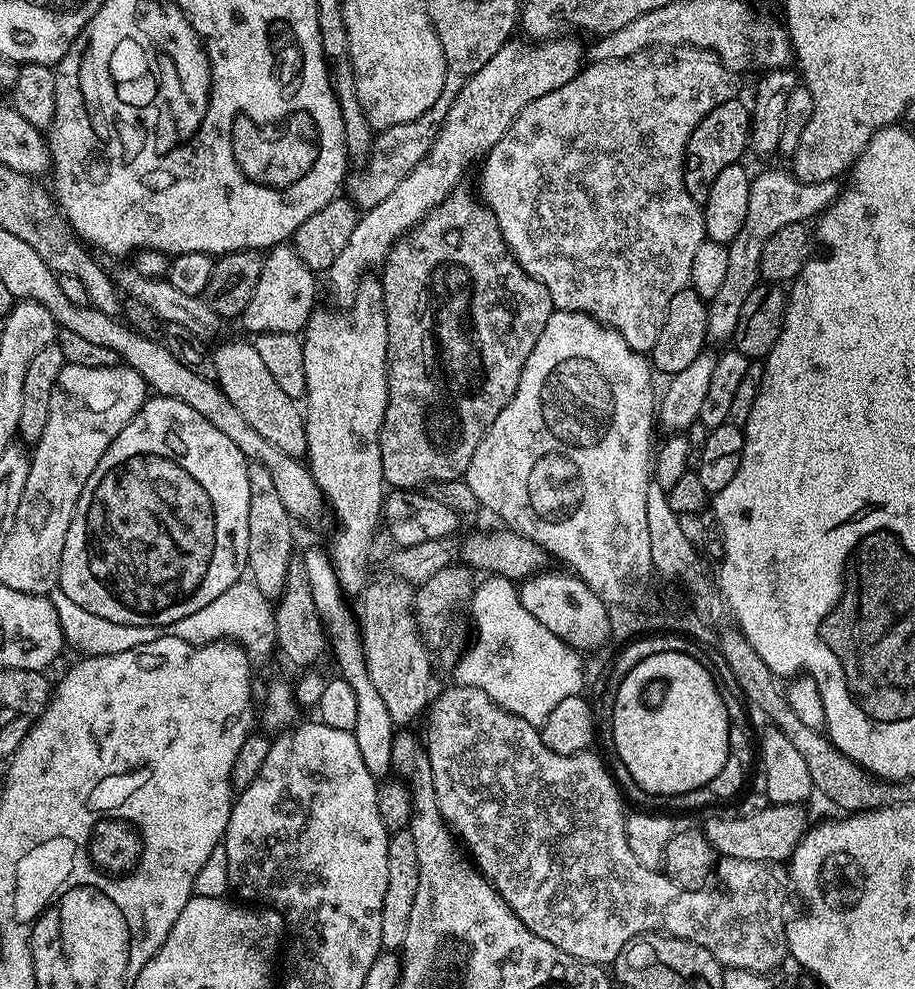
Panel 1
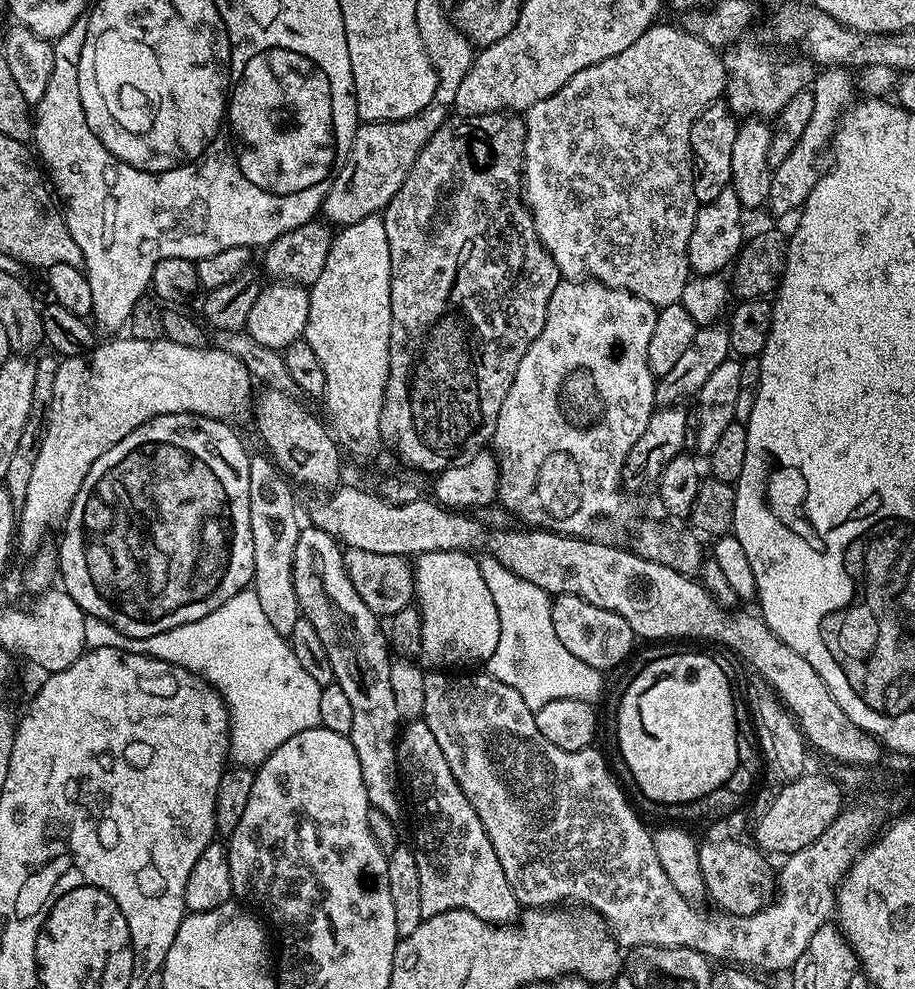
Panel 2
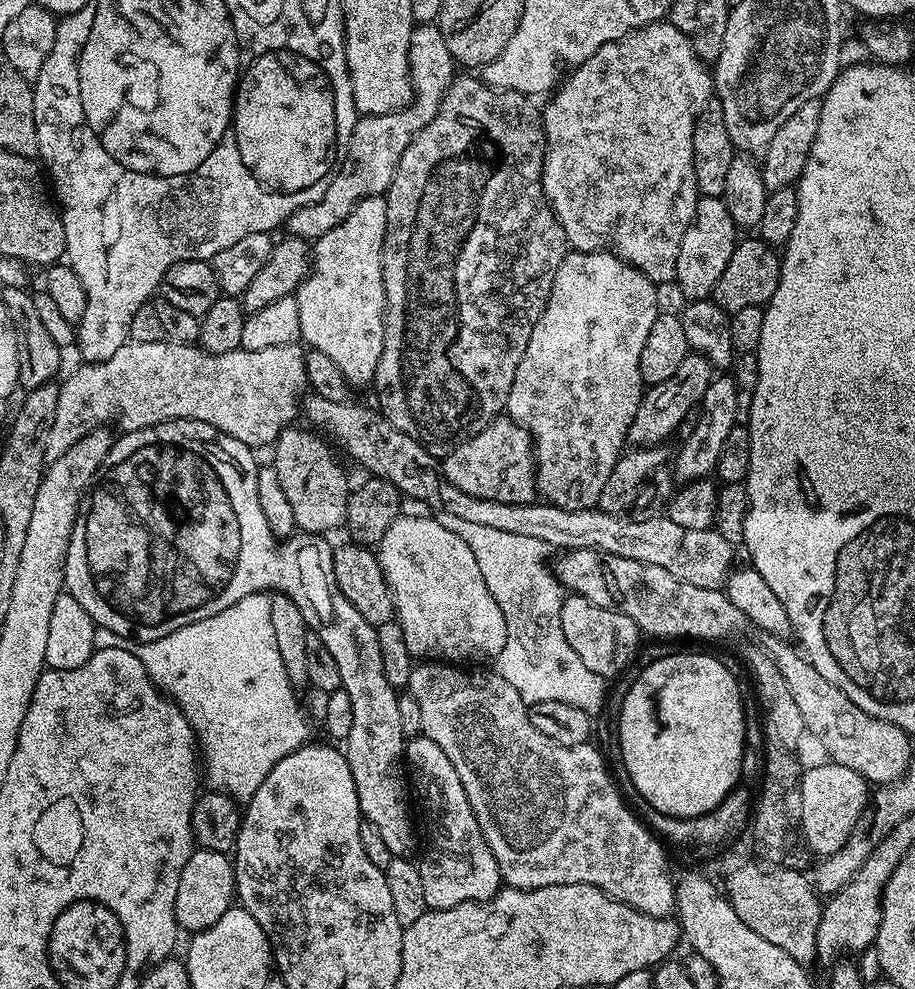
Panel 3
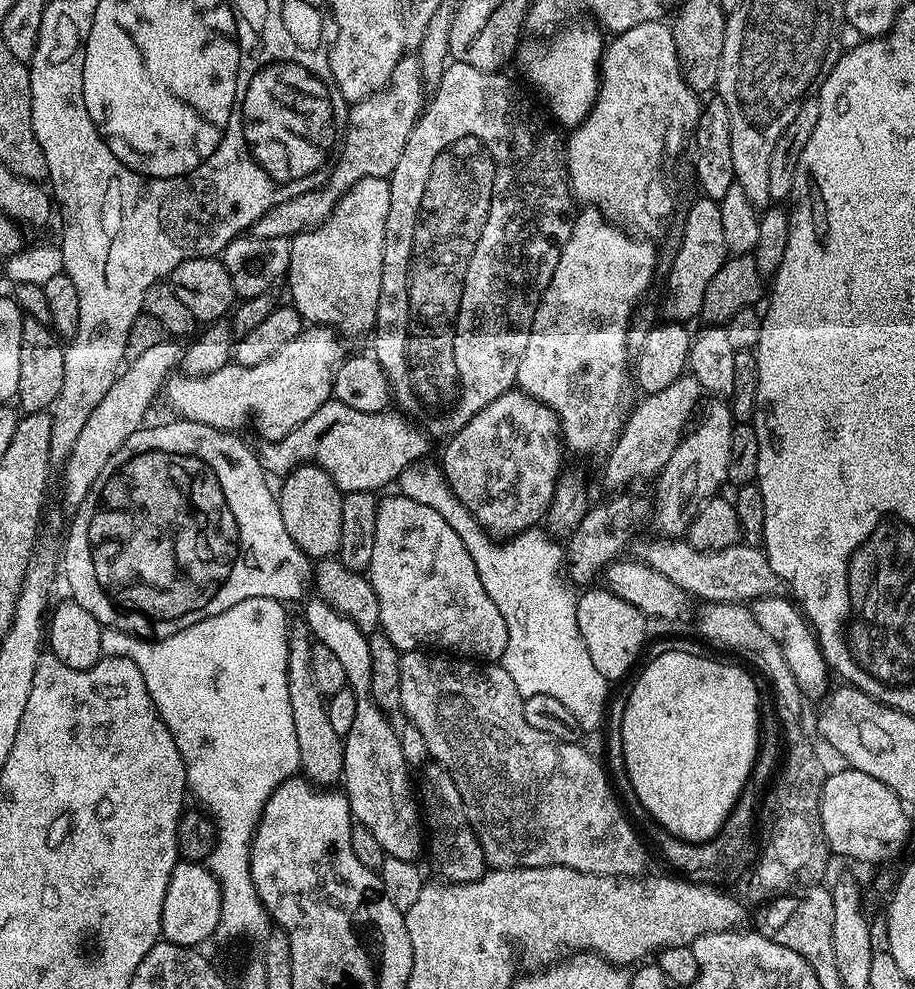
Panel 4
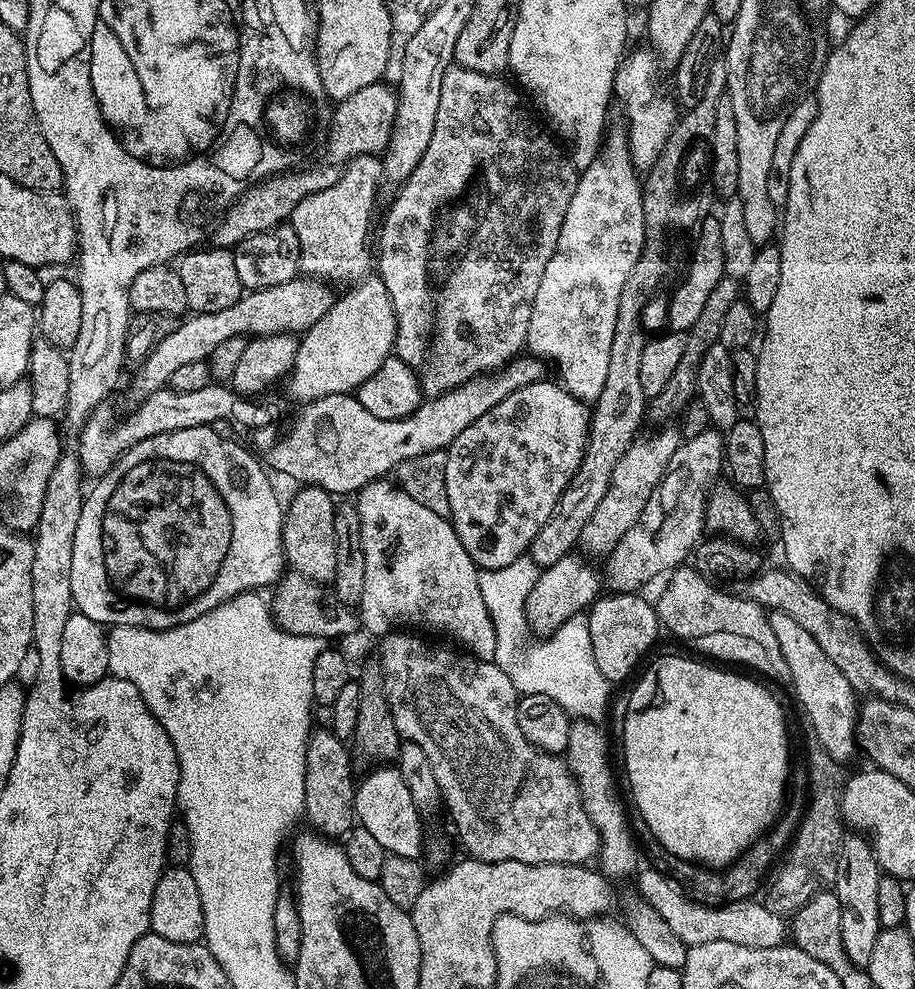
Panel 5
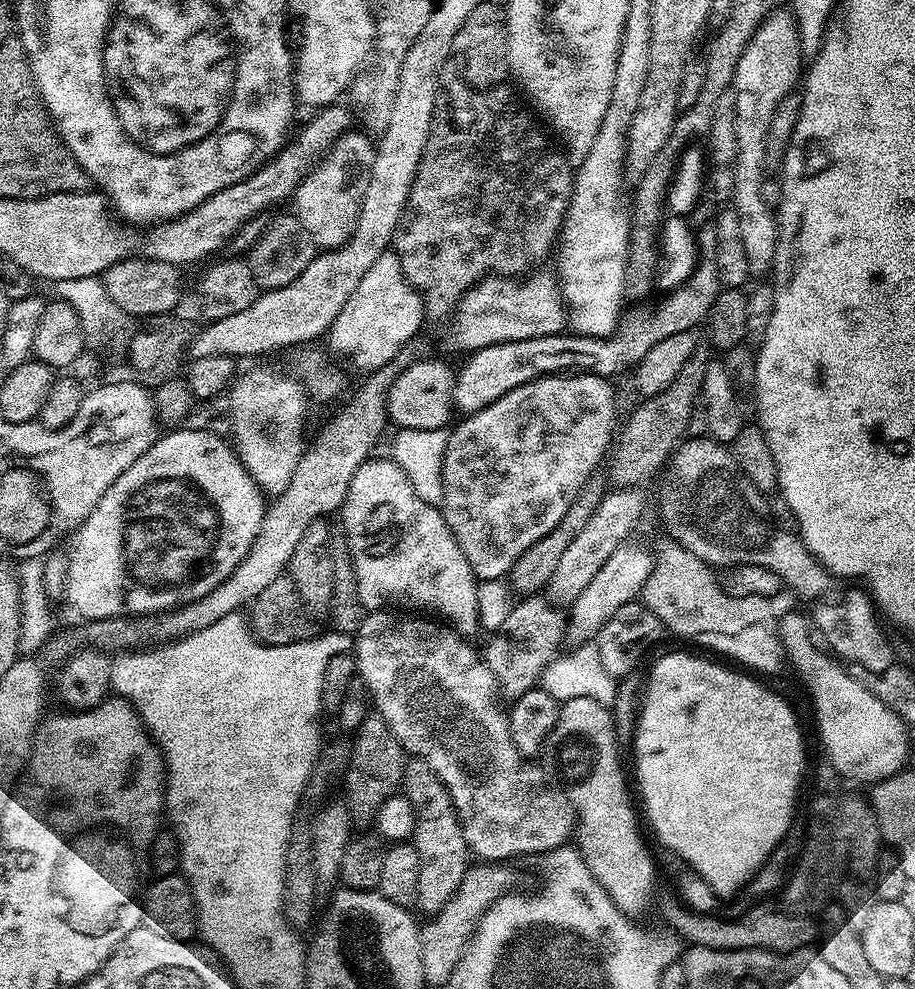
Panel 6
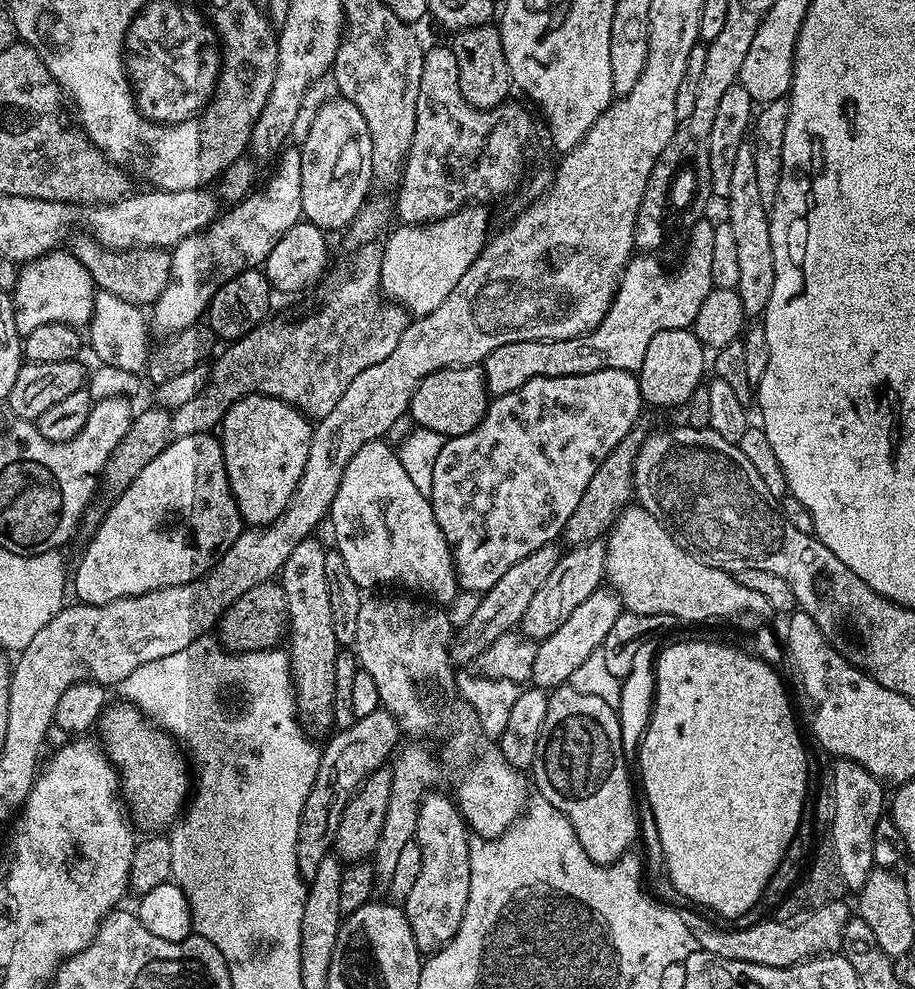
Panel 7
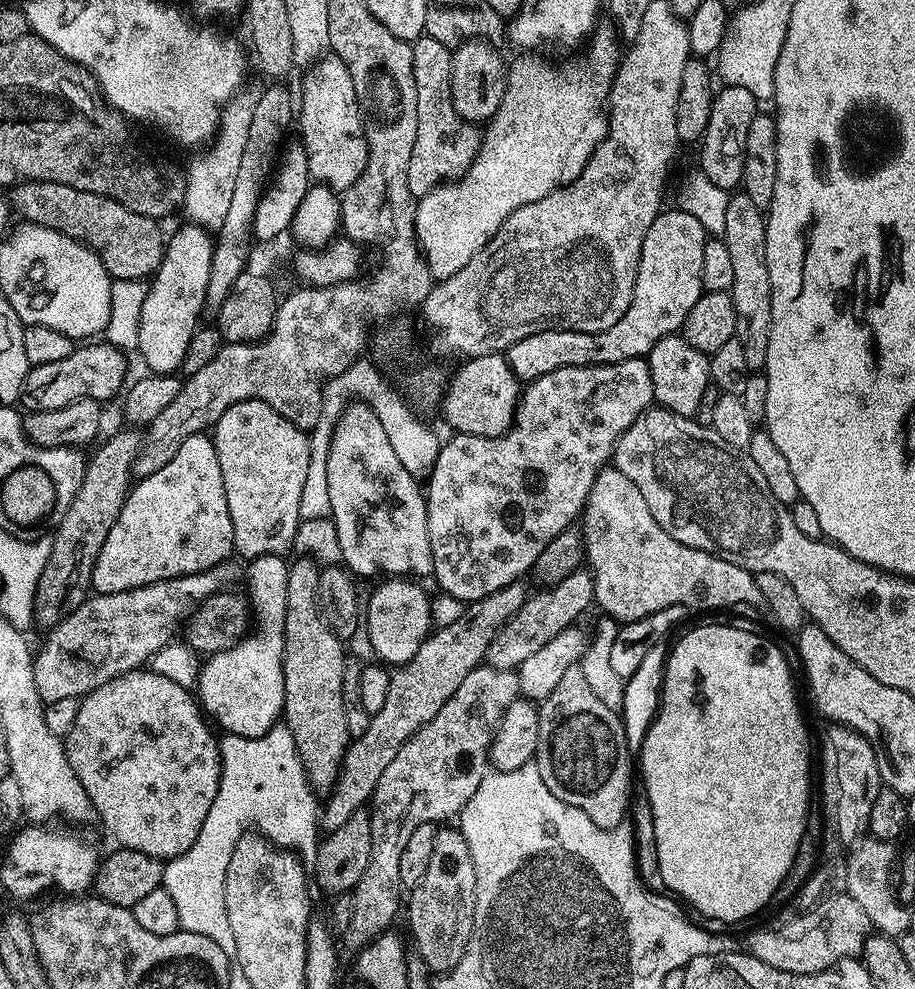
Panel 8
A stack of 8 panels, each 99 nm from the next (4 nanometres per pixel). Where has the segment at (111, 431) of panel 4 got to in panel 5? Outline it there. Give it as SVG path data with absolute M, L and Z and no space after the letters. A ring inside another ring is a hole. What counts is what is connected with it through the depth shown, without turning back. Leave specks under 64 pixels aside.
M297 278L282 282L282 286L270 286L257 292L249 291L241 296L238 302L234 302L234 306L226 306L226 310L198 312L181 319L174 334L166 334L166 338L155 344L148 357L135 369L136 377L132 380L133 401L142 401L159 388L165 387L170 374L174 374L174 370L179 370L181 366L190 362L207 361L214 354L216 347L230 338L307 332L308 328L314 326L332 308L334 293L331 291L333 292L333 289L327 283Z

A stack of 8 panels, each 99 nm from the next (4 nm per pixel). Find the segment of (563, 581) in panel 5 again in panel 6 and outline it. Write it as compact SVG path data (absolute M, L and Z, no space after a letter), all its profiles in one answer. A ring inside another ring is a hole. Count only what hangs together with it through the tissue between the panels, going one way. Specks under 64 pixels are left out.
M528 594L513 603L499 631L493 636L496 637L482 648L482 659L500 683L501 693L513 701L541 683L548 664L561 651L560 643L566 640L566 616L543 595Z

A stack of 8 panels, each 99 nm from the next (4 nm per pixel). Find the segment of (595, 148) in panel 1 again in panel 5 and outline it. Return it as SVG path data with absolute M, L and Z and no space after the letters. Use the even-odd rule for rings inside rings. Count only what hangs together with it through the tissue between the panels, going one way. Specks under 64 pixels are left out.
M644 48L638 49L637 52L629 51L620 61L612 87L615 99L618 104L620 100L621 106L624 107L624 116L628 119L628 152L632 156L632 163L640 170L651 168L658 154L662 154L662 146L666 146L666 138L670 138L670 130L678 119L677 101L660 89L662 61L655 52Z

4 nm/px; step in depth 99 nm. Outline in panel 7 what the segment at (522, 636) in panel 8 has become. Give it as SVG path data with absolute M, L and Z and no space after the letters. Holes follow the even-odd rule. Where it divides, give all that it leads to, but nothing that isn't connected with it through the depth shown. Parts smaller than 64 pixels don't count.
M599 538L591 540L588 544L569 547L561 555L560 561L550 573L550 578L546 578L545 584L538 589L538 594L534 594L534 598L526 610L522 621L522 632L525 637L539 642L550 634L554 634L554 630L558 630L558 626L562 626L562 622L566 622L566 618L570 618L570 614L574 614L574 610L581 602L586 602L586 598L590 598L590 594L594 594L594 590L602 587L606 580L604 546L605 541Z

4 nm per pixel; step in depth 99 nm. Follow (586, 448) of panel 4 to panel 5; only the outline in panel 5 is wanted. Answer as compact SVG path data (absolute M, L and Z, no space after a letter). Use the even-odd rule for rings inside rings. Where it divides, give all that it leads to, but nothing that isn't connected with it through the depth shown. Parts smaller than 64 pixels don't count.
M623 127L611 132L612 129L603 137L596 160L579 173L574 198L570 198L570 206L566 206L558 246L554 246L554 254L550 262L546 262L546 271L542 273L538 294L534 294L526 345L531 355L543 358L560 371L558 380L566 391L585 402L596 401L598 394L602 394L602 386L606 386L610 341L614 338L614 322L618 322L618 294L622 294L622 286L626 278L630 278L630 270L634 270L634 262L638 262L642 254L646 234L646 222L642 218L644 189L628 152L628 133Z

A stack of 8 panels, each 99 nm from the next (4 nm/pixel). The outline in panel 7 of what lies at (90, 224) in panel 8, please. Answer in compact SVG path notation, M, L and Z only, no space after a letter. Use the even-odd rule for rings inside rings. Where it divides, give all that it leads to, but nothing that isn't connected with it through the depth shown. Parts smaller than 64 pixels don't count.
M87 235L75 236L71 237L70 251L78 258L78 262L82 262L82 266L86 266L92 283L99 291L118 294L118 298L122 298L124 302L151 306L158 294L162 294L162 290L166 288L166 282L170 279L171 251L163 248L113 250L103 248Z

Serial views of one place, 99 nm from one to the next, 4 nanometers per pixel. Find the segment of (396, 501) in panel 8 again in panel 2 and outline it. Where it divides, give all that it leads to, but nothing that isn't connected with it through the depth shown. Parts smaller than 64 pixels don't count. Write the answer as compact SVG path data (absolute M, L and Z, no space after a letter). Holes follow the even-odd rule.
M438 550L424 552L414 560L416 577L415 607L420 609L422 618L422 642L420 643L419 663L428 670L456 670L459 664L472 664L475 660L487 662L498 650L500 623L498 606L490 598L486 582L482 582L480 560L471 552L451 552Z

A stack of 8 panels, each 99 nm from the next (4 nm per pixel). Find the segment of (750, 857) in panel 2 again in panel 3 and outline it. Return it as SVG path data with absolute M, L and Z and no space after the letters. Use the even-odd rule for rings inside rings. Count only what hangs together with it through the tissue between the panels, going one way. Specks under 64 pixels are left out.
M780 862L764 863L768 864L744 864L729 874L728 889L726 888L728 901L734 906L734 914L738 914L738 918L742 918L742 922L746 922L746 926L750 926L754 934L758 934L758 938L774 942L778 950L786 950L786 954L790 954L790 958L794 958L799 964L811 965L811 960L817 959L816 943L822 911L822 900L816 897L817 889L814 884L812 889L811 882L799 872L799 867L785 866Z

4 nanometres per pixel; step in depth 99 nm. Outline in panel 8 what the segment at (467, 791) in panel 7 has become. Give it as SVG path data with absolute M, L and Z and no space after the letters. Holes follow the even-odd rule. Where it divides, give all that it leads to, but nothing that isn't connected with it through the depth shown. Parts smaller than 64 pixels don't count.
M388 578L383 582L385 584L378 585L368 596L368 609L364 608L362 612L362 630L368 636L372 656L377 661L388 666L403 666L406 662L410 662L410 658L414 658L414 654L418 654L418 648L433 631L434 623L431 616L433 597L427 596L416 585L419 583L408 578Z

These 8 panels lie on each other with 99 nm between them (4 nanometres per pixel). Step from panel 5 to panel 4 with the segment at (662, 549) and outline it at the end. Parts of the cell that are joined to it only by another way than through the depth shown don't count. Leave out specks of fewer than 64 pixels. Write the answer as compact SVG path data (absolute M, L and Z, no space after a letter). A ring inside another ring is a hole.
M712 398L703 405L704 417L681 440L678 450L670 454L670 462L661 470L654 496L654 524L661 537L680 538L687 533L696 511L725 487L730 466L730 438L737 423L732 419L732 406L727 399Z

